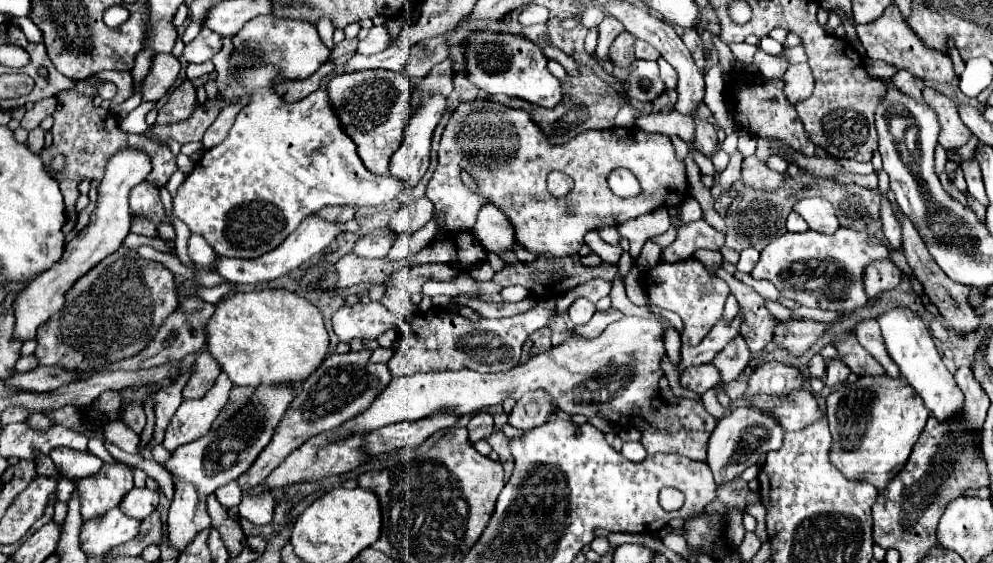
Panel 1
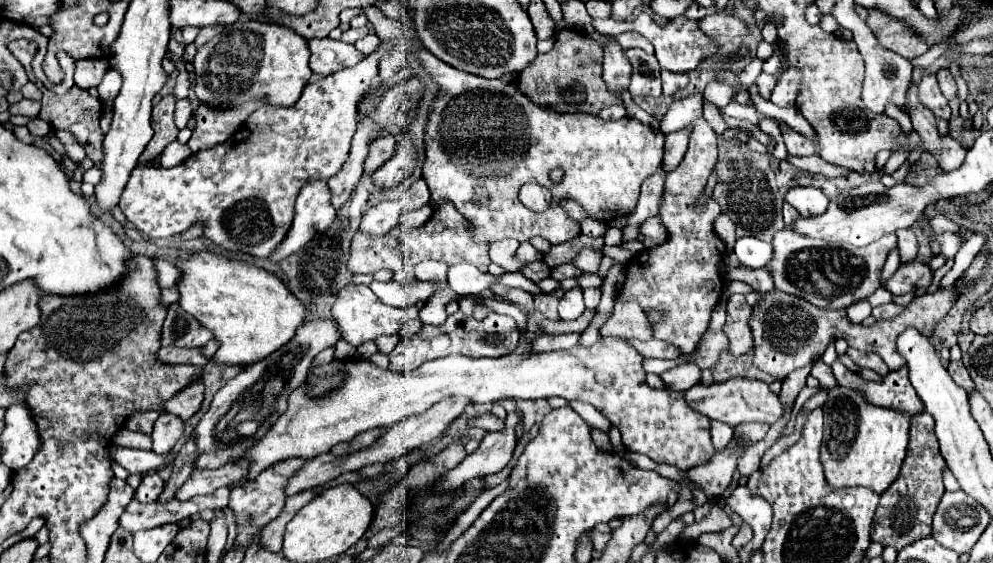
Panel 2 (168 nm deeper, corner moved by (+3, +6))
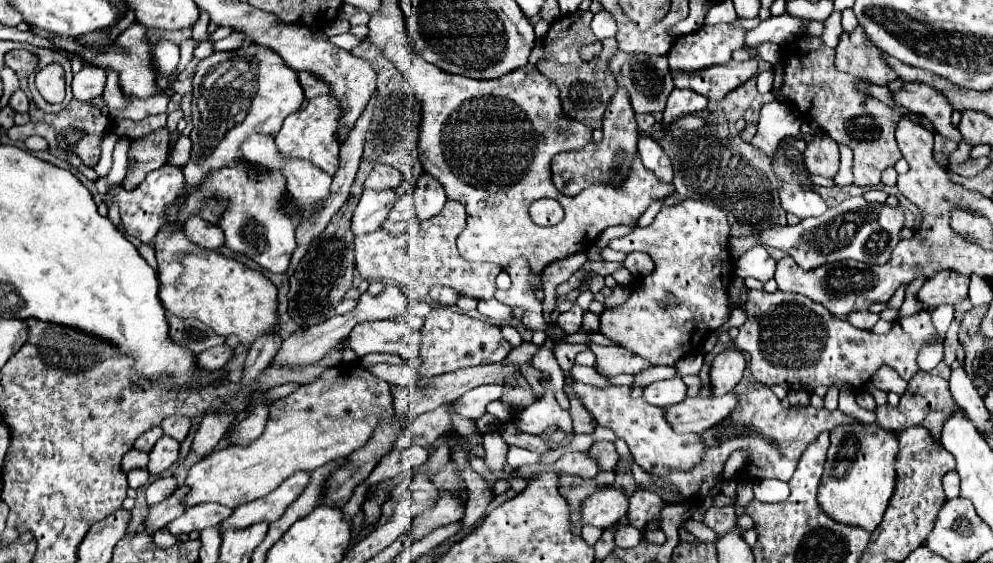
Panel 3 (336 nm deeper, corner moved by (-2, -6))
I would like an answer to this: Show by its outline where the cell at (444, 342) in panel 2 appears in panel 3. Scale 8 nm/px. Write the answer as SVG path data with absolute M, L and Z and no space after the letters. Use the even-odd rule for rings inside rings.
M444 307L432 309L424 319L426 321L422 327L422 351L420 351L420 355L424 357L424 363L418 367L424 377L418 387L424 387L424 383L432 375L442 375L448 371L456 371L460 367L498 363L512 351L512 347L502 339L500 329L490 325L488 321L478 321L464 313L456 313Z

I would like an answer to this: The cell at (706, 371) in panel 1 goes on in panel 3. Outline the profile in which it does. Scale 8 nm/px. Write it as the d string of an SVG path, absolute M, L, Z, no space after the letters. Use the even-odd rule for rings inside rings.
M680 377L656 381L642 389L642 397L646 403L652 403L656 407L666 407L672 403L680 403L686 397L686 385Z

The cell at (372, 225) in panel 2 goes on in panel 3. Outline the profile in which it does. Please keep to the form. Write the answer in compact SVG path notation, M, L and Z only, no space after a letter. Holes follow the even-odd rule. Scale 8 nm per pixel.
M404 193L404 195L396 201L396 205L392 207L392 211L390 211L390 219L392 219L392 221L402 221L402 219L406 221L408 217L416 217L412 193Z

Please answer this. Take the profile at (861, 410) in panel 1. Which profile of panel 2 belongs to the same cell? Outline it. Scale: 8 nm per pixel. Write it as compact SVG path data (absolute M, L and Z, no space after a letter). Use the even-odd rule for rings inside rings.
M833 387L827 391L823 405L825 429L821 445L821 463L827 481L833 487L863 485L883 493L899 475L907 453L911 417L899 409L877 407L867 403L865 393L851 387Z

